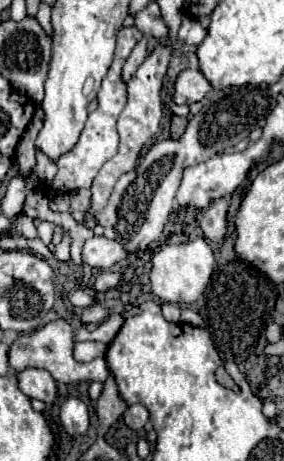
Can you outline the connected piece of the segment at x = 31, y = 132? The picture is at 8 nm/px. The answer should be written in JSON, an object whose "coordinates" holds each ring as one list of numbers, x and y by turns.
{"coordinates":[[32,120,30,128,26,128,22,140,18,142,18,148,16,148,16,162,20,166,20,174,32,174,32,168,36,164,36,158,34,158,34,140,38,136,42,128,42,122,40,120]]}

